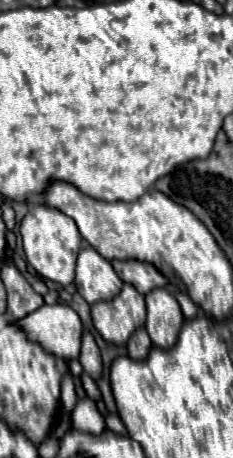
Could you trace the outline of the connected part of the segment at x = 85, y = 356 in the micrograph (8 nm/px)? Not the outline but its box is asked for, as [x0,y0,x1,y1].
[80,331,102,379]

